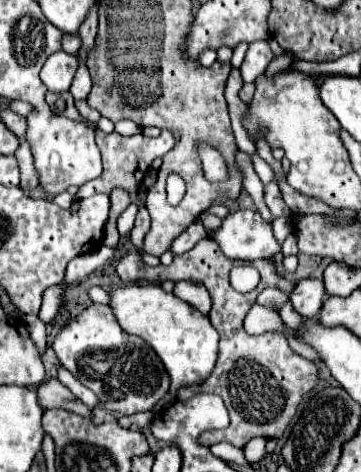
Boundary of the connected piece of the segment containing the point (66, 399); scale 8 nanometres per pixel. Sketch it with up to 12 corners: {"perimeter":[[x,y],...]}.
{"perimeter":[[56,378],[42,382],[38,404],[90,418],[90,408]]}

